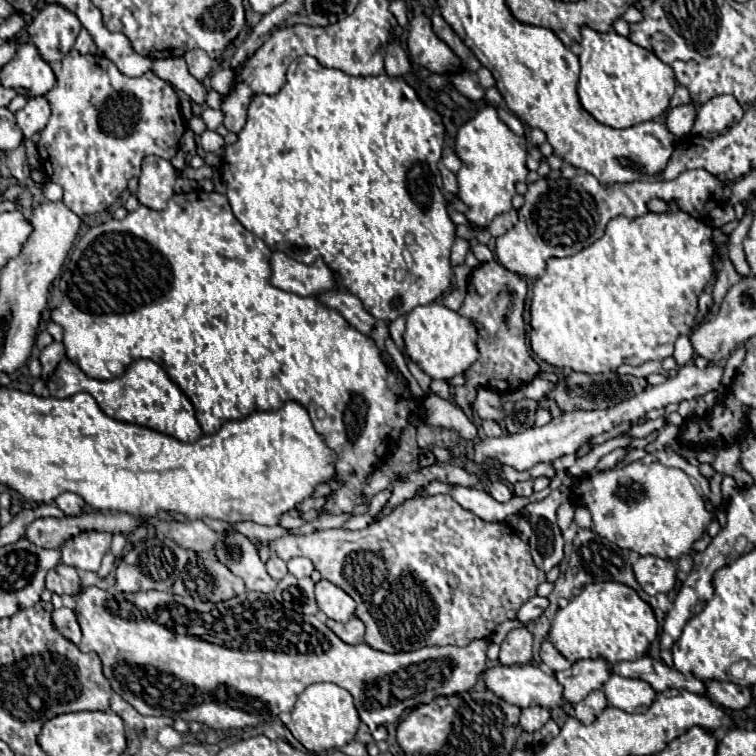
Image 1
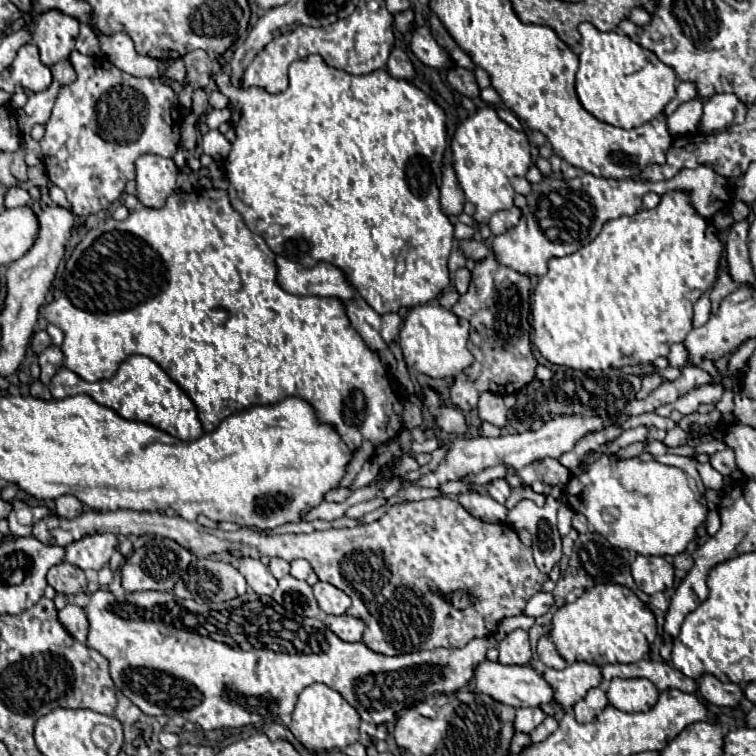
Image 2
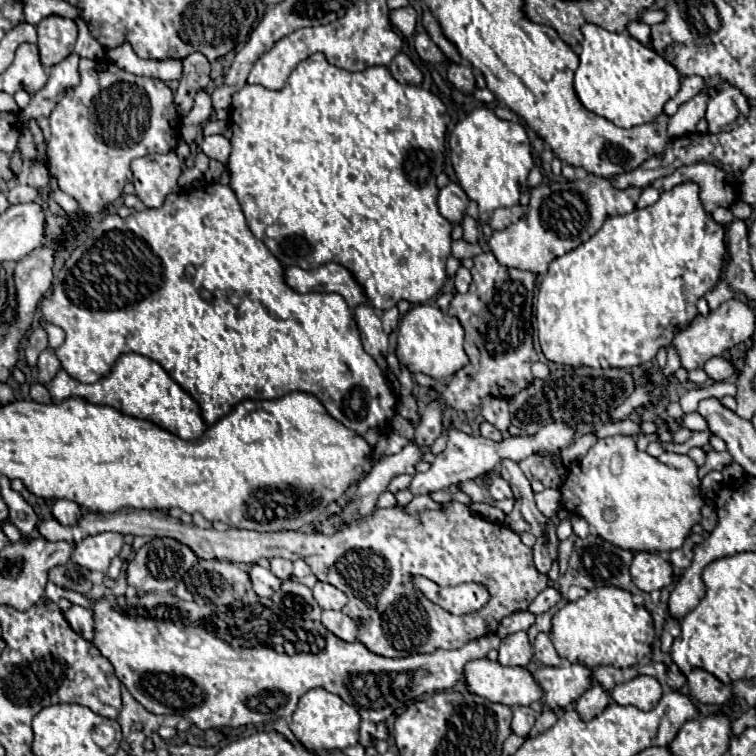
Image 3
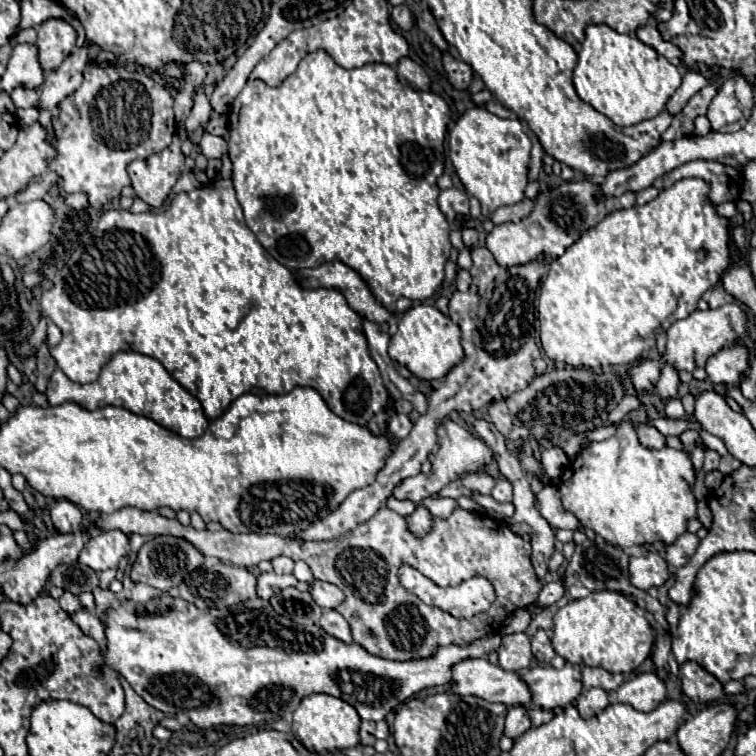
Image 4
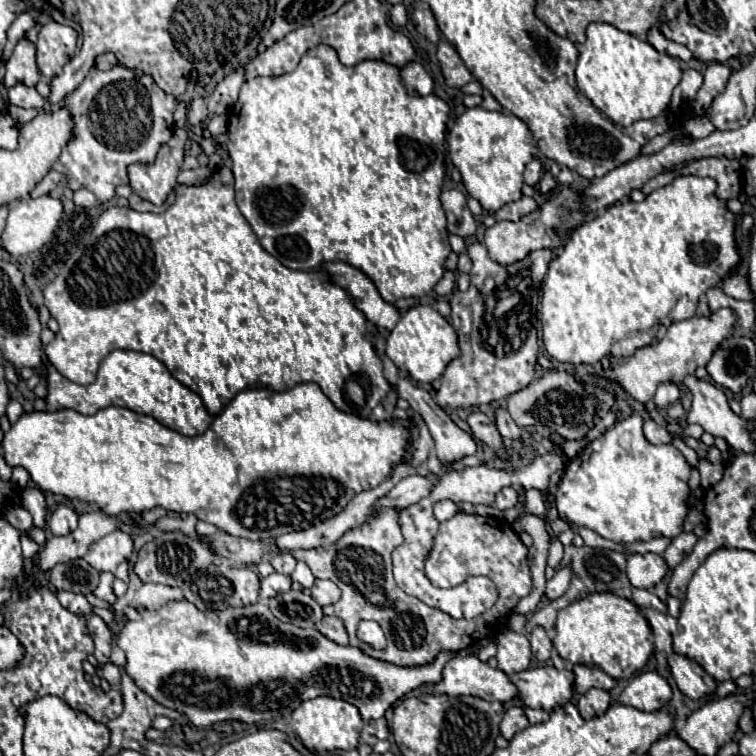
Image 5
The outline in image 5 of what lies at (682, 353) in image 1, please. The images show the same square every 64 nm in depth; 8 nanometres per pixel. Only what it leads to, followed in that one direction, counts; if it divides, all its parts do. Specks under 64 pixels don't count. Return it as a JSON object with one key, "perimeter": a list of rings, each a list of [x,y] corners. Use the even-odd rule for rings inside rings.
{"perimeter":[[[662,384],[658,390],[656,390],[656,396],[654,396],[654,404],[662,410],[662,408],[668,408],[672,404],[678,402],[678,396],[680,396],[680,390],[676,384]]]}

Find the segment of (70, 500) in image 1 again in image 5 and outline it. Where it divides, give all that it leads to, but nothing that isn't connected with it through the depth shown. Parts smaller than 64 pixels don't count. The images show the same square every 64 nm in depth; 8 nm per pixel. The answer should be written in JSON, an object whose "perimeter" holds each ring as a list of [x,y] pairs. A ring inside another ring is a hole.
{"perimeter":[[[60,504],[60,506],[52,512],[50,522],[48,522],[48,528],[50,528],[50,532],[52,532],[54,536],[66,536],[66,534],[74,532],[76,526],[78,526],[78,514],[76,514],[72,508],[64,506],[64,504]]]}

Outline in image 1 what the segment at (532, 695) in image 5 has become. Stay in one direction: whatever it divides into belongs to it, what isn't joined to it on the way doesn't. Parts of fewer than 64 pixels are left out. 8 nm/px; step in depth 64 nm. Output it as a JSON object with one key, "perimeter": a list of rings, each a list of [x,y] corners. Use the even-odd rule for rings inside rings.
{"perimeter":[[[578,660],[568,670],[554,672],[554,678],[562,684],[566,702],[576,704],[592,690],[602,688],[610,674],[610,664],[604,660]]]}

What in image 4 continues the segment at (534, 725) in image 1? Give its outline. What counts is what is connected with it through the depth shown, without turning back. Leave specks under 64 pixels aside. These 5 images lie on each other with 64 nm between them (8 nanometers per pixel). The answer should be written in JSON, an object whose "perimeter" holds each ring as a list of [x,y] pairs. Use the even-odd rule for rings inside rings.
{"perimeter":[[[512,706],[512,708],[508,708],[506,724],[504,724],[504,734],[508,738],[522,736],[530,726],[532,726],[532,722],[530,722],[524,706]]]}

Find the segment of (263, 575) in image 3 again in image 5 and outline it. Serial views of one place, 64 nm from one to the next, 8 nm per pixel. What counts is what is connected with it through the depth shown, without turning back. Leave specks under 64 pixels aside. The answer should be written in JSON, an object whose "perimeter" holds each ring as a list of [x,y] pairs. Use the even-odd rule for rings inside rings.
{"perimeter":[[[274,572],[274,574],[266,576],[266,578],[262,578],[260,596],[262,596],[262,600],[268,600],[268,598],[272,598],[272,596],[278,596],[280,592],[290,590],[290,586],[292,586],[292,580],[290,580],[288,576]]]}

